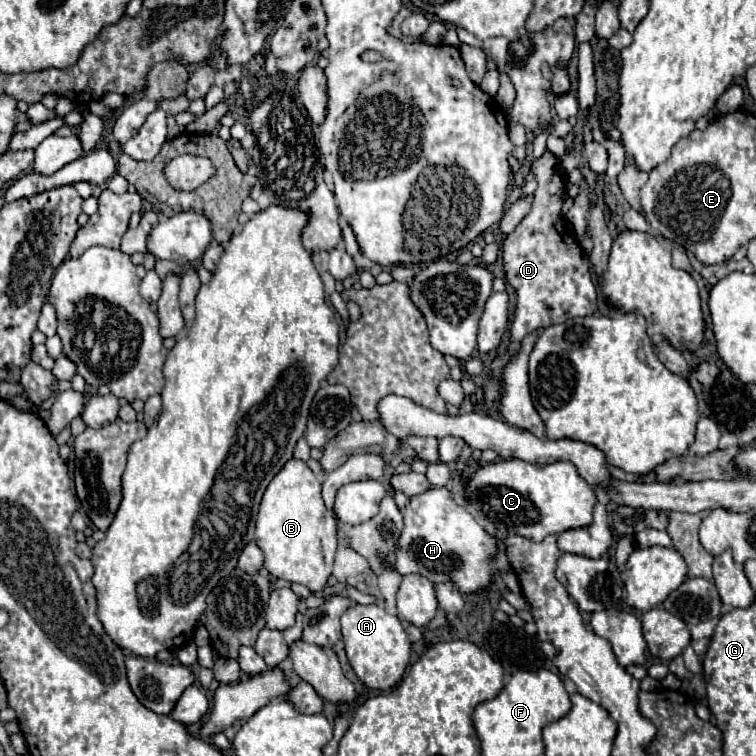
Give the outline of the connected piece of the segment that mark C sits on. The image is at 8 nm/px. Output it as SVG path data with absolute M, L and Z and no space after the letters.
M506 459L480 467L466 485L466 509L486 531L502 533L504 527L506 533L532 541L542 541L546 535L558 535L574 527L588 527L594 503L598 503L594 489L566 461L534 465L522 459Z

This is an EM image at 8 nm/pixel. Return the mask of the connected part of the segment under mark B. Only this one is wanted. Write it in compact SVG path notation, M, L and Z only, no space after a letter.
M290 459L266 487L256 519L254 541L264 553L264 567L278 579L320 591L332 575L336 531L334 511L326 509L320 497L320 481L304 461Z

